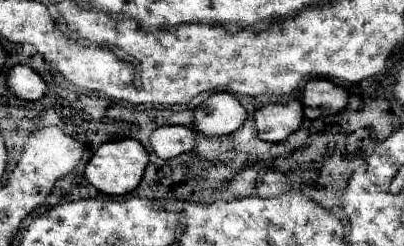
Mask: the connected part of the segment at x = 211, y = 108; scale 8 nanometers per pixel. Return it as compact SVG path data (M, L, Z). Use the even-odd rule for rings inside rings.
M214 93L204 105L196 109L194 129L208 137L230 135L242 127L246 117L246 109L238 103L234 95Z

